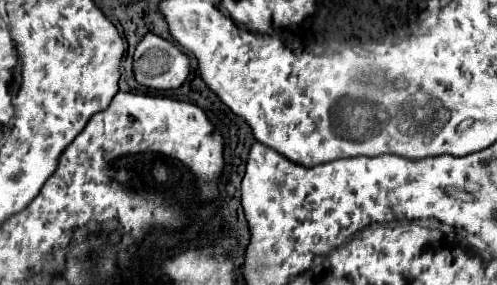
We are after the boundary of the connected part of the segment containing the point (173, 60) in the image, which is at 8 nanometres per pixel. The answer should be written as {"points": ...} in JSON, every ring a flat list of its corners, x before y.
{"points":[[148,33,134,51,134,77,150,89,178,89,190,71,188,57,170,41]]}

